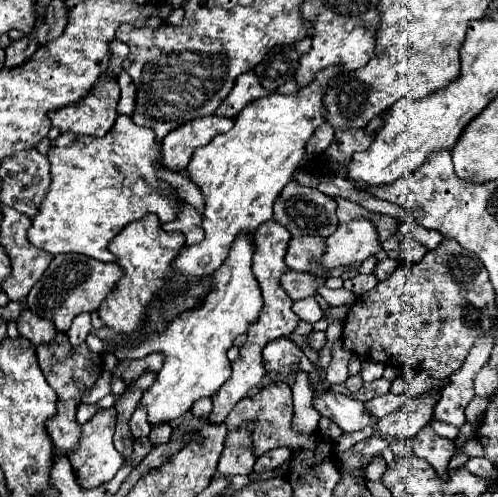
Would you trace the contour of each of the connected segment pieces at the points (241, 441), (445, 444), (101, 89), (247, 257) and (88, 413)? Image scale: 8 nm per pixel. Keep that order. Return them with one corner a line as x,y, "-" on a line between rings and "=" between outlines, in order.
235,430
227,434
225,440
225,450
219,458
219,474
225,476
237,476
237,474
251,474
255,464
253,456
253,444
251,444
251,432
245,430
=
427,424
421,428
421,432
417,432
417,436
413,436
413,440
409,440
409,448
415,452
415,456
425,458
439,476
447,478
447,464
455,452
455,444
451,440
437,436
=
113,40
113,44
109,44
109,54
111,54
111,60
109,60
109,68
101,74
101,80
93,86
93,92
89,92
89,96
85,96
85,100
79,100
77,104
71,104
67,108
59,108
57,112
49,112
49,120
55,128
59,128
61,132
77,132
77,134
89,134
89,136
105,136
115,118
117,118
117,102
119,102
119,84
117,84
117,74
123,70
123,60
127,58
129,54
129,46
119,42
119,40
=
239,236
229,250
225,264
211,276
213,288
205,294
201,308
189,310
175,318
161,334
152,332
139,340
137,346
119,346
115,350
118,361
140,359
151,352
163,354
163,368
157,372
155,382
141,398
141,406
147,410
147,422
151,426
169,424
175,418
191,410
201,398
213,398
223,382
231,376
231,362
227,350
233,346
233,338
243,334
253,320
257,320
263,298
259,284
251,272
253,236
=
79,404
79,408
77,408
77,424
81,426
81,424
85,424
89,418
93,418
95,416
95,412
97,410
101,410
99,406
87,406
87,404

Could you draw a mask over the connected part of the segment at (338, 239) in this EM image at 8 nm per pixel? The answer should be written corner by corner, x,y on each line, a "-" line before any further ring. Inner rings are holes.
365,218
339,224
337,232
325,240
325,246
327,250
321,260
315,260
313,268
309,268
309,274
317,278
327,278
329,270
363,262
365,258
375,256
381,250
377,228
371,220

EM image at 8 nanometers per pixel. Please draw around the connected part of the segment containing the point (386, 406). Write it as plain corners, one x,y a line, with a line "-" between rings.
385,394
385,396
377,396
369,402
365,402
365,408
369,408
369,412
373,412
373,416
383,418
385,414
395,412
397,408
401,408
407,402
407,396
403,394

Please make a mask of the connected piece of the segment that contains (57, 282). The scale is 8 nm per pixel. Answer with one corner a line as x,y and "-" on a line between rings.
81,254
53,256
49,268
37,280
27,296
27,308
41,318
49,318
57,332
67,332
73,318
81,312
93,312
101,306
105,296
115,288
121,278
121,268
115,262
99,262

